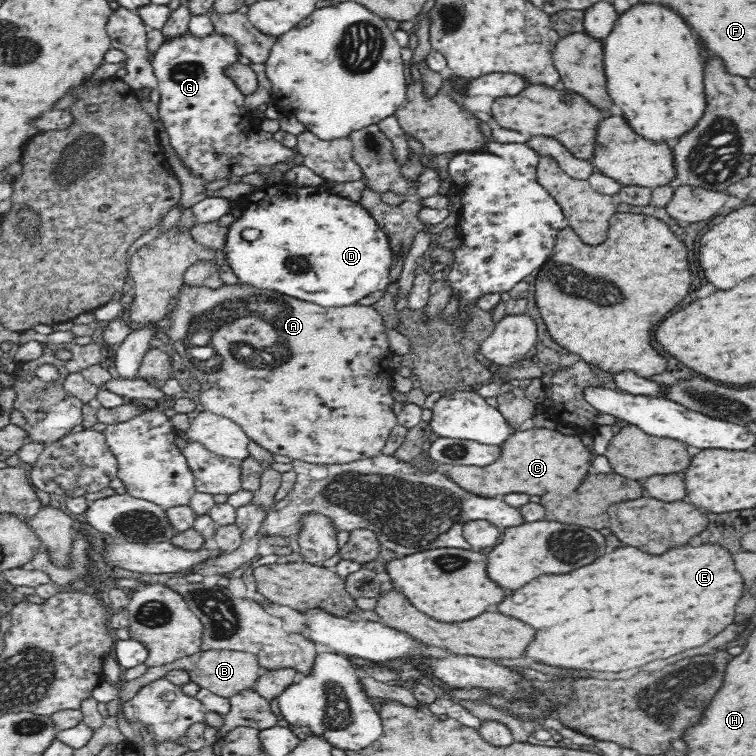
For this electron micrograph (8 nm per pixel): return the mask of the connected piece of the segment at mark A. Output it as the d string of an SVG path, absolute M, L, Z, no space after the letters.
M244 284L224 285L217 289L208 287L183 287L179 297L174 301L169 317L172 326L168 331L169 339L182 357L184 367L200 382L199 406L204 411L224 416L242 427L243 432L270 453L282 454L294 460L303 460L312 464L346 464L354 460L362 460L380 454L384 448L390 431L396 424L397 415L392 411L394 399L389 384L394 369L391 366L392 352L389 350L386 326L380 314L371 306L358 304L344 307L324 307L304 300L296 300L284 294L266 294L252 290Z

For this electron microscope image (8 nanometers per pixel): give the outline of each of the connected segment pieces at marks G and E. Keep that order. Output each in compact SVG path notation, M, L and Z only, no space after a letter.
M188 31L175 39L164 41L151 60L160 92L158 115L168 132L168 140L183 166L194 177L205 179L206 183L259 172L262 166L285 162L297 153L297 149L282 145L272 133L260 129L260 120L244 104L245 96L234 81L224 75L224 68L234 64L238 55L238 49L230 37L214 33L206 38L198 38Z
M684 544L662 556L650 556L638 548L622 546L584 568L576 568L576 572L532 580L508 596L498 610L536 628L536 638L528 646L526 656L560 668L622 672L706 644L734 622L732 612L742 596L742 588L742 576L724 548Z

